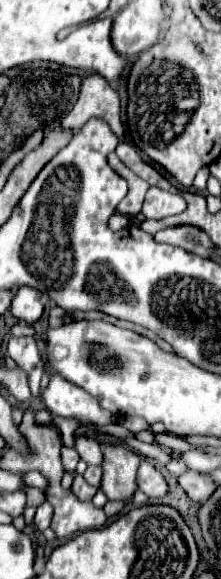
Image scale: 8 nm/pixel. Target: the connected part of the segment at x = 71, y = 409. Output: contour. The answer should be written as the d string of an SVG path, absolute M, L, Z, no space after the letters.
M58 373L50 376L48 388L42 392L46 408L62 418L78 418L86 422L94 422L98 426L106 426L114 422L114 416L98 408L98 400L88 396L82 388L76 388L76 384L68 384Z

